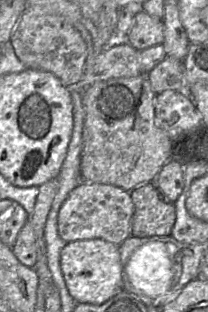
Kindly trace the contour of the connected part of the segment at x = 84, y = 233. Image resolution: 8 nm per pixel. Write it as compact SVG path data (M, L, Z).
M81 182L70 191L58 214L58 233L65 242L103 239L119 246L131 235L134 204L130 193L119 187Z

